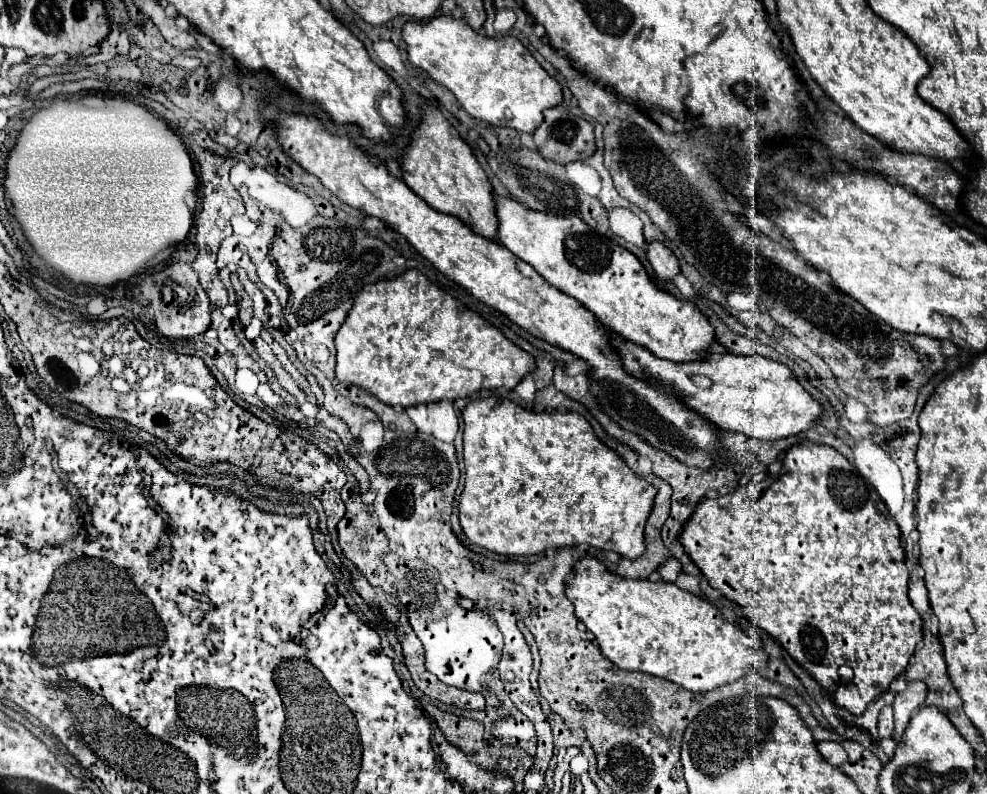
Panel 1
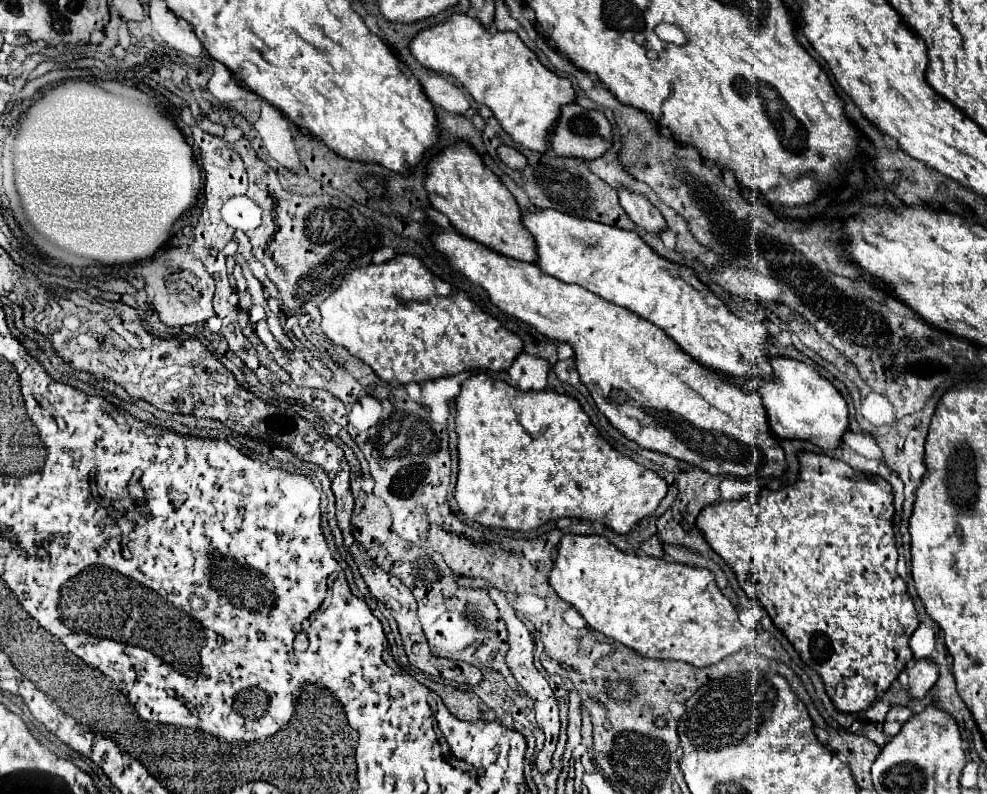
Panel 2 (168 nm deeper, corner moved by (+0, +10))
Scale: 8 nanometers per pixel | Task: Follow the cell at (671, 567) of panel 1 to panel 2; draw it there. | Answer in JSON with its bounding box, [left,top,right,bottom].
[642,536,664,558]

